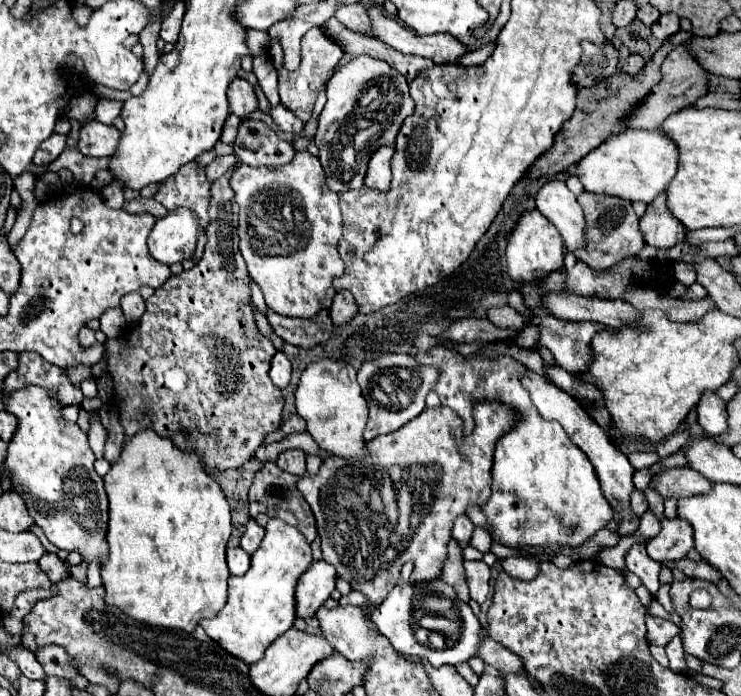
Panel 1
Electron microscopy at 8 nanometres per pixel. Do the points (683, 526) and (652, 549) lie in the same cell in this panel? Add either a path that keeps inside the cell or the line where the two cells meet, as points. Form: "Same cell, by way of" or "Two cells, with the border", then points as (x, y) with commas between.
Same cell, by way of (680, 536), (669, 539)

